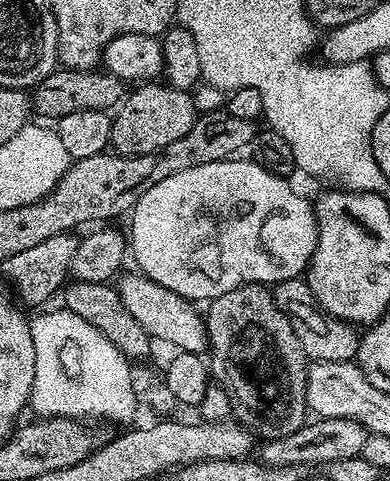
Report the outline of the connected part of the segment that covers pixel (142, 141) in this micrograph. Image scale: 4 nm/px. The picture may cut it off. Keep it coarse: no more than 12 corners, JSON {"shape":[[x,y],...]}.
{"shape":[[138,84],[112,114],[113,153],[156,154],[188,136],[189,90]]}

